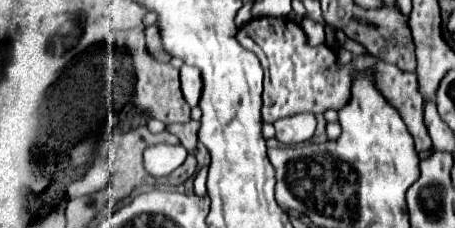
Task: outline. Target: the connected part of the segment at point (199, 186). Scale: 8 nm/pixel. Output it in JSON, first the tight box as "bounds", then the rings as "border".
{"bounds":[194,166,208,196],"border":[[[208,166],[203,167],[202,170],[198,172],[194,180],[194,192],[199,196],[203,196],[207,192],[206,188],[207,171]]]}

